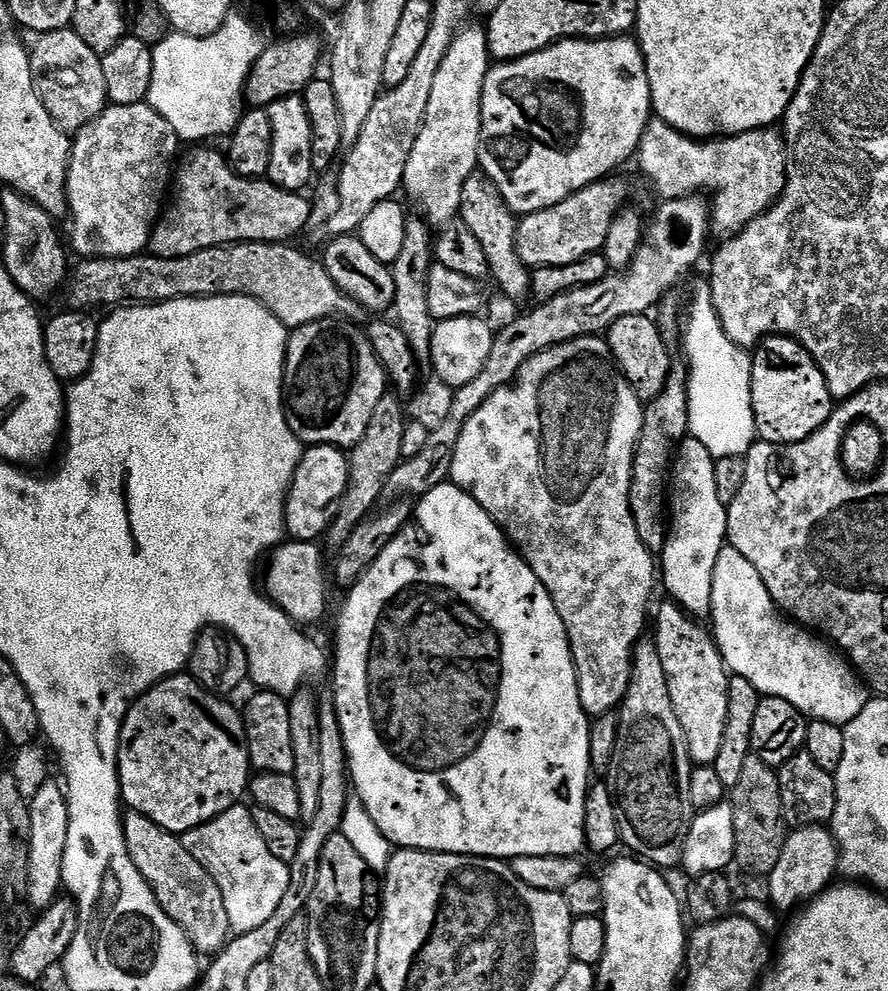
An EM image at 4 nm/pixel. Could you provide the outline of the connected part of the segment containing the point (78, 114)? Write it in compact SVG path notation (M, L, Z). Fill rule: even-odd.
M68 28L45 32L37 40L36 49L33 47L30 52L36 90L52 121L75 134L100 117L110 104L101 53L90 50L76 31Z

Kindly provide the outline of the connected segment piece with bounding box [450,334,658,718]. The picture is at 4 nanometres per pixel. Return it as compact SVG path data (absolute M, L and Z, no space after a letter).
M599 335L579 336L577 340L568 340L565 344L556 344L552 348L540 352L520 367L511 384L503 384L468 421L464 424L462 434L458 438L458 446L454 450L451 483L457 484L464 492L468 492L490 514L490 518L508 537L513 548L520 557L534 570L536 577L546 586L558 614L568 631L568 641L572 647L572 657L576 663L576 677L580 687L580 701L589 717L609 715L619 709L624 702L624 695L632 681L632 653L636 651L644 632L644 619L649 619L648 599L652 591L658 588L658 560L638 536L638 526L634 524L634 514L630 510L630 482L632 467L636 457L636 443L640 440L644 426L645 405L636 391L630 386L623 372L616 367L608 350L607 343Z

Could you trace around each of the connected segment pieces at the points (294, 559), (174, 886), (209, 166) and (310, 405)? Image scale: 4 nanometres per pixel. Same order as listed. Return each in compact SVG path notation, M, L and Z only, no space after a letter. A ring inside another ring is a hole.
M292 540L280 545L271 553L268 564L268 588L266 584L266 595L268 599L287 612L297 625L316 624L324 616L324 611L328 608L328 580L324 577L324 556L320 553L321 545L307 540Z
M131 810L125 811L122 819L130 858L134 866L138 866L142 878L146 878L152 887L162 910L188 935L188 940L201 957L215 957L233 935L218 882L214 882L212 875L192 857L190 850L186 850L179 835L167 832L162 826L150 822L150 818Z
M210 146L193 147L188 161L179 165L174 176L174 191L171 193L170 203L163 209L152 232L151 255L158 258L182 258L207 248L220 248L223 244L283 244L291 241L291 236L298 235L304 227L309 227L312 200L307 195L287 192L285 188L279 188L264 178L239 176L223 151L215 152L214 149L206 147Z
M319 320L295 329L288 337L284 366L288 425L305 445L334 444L337 448L351 449L366 434L378 402L389 391L388 376L378 354L374 354L367 331L356 326L347 320Z

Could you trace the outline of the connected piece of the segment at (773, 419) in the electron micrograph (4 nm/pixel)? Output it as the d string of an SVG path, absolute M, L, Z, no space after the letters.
M765 336L752 357L756 435L766 444L793 444L814 434L832 416L834 401L816 360L788 336Z

